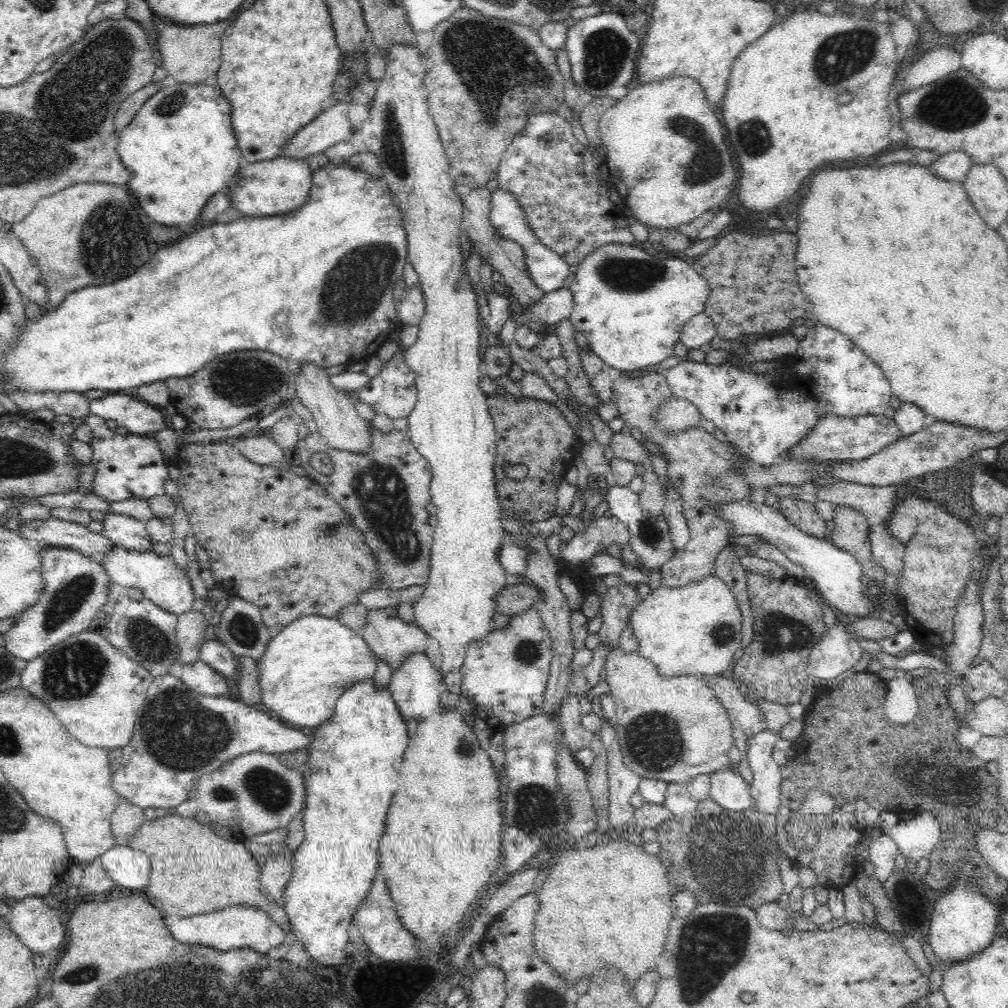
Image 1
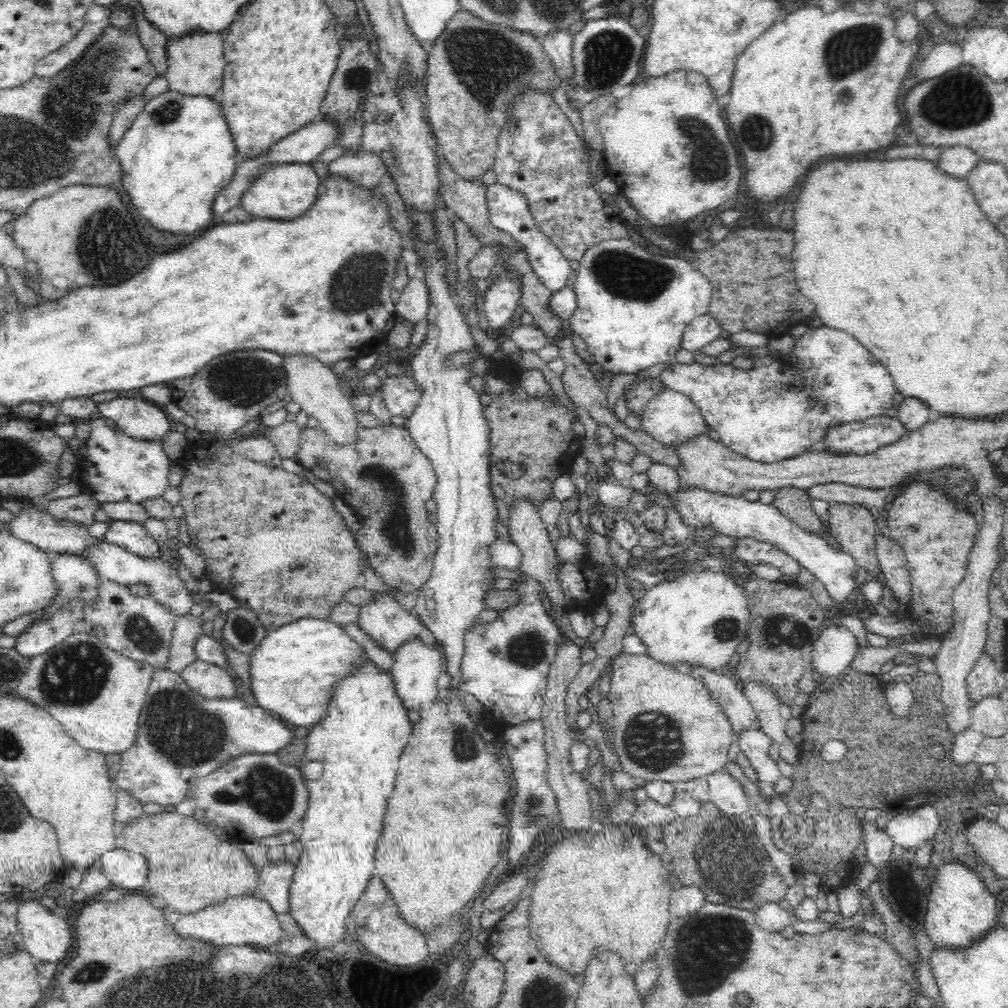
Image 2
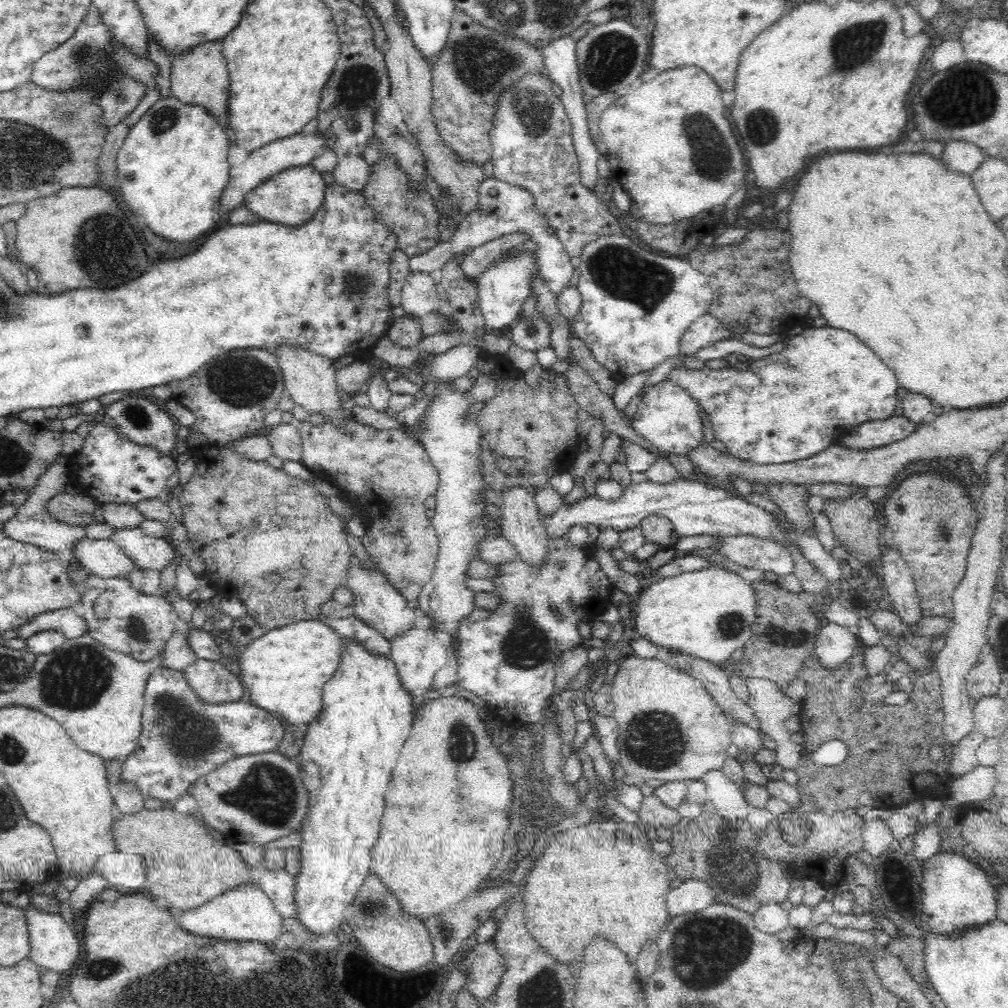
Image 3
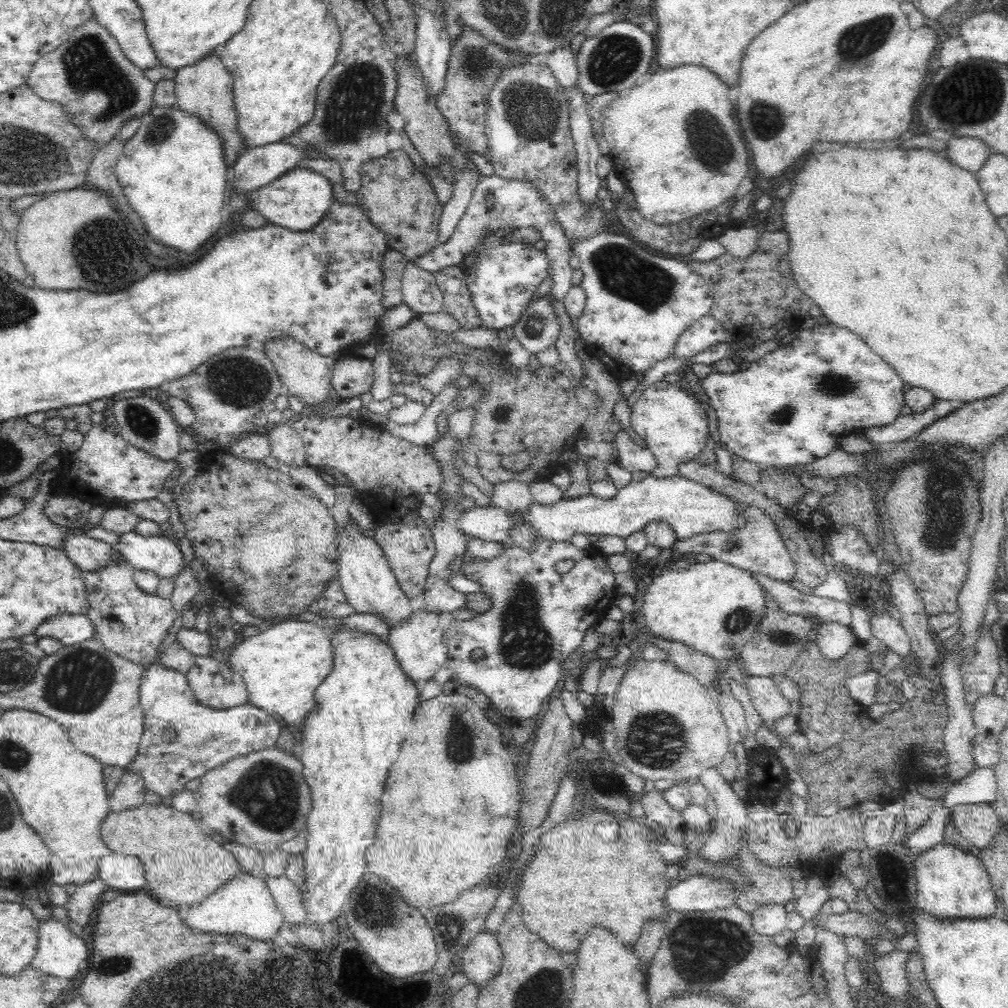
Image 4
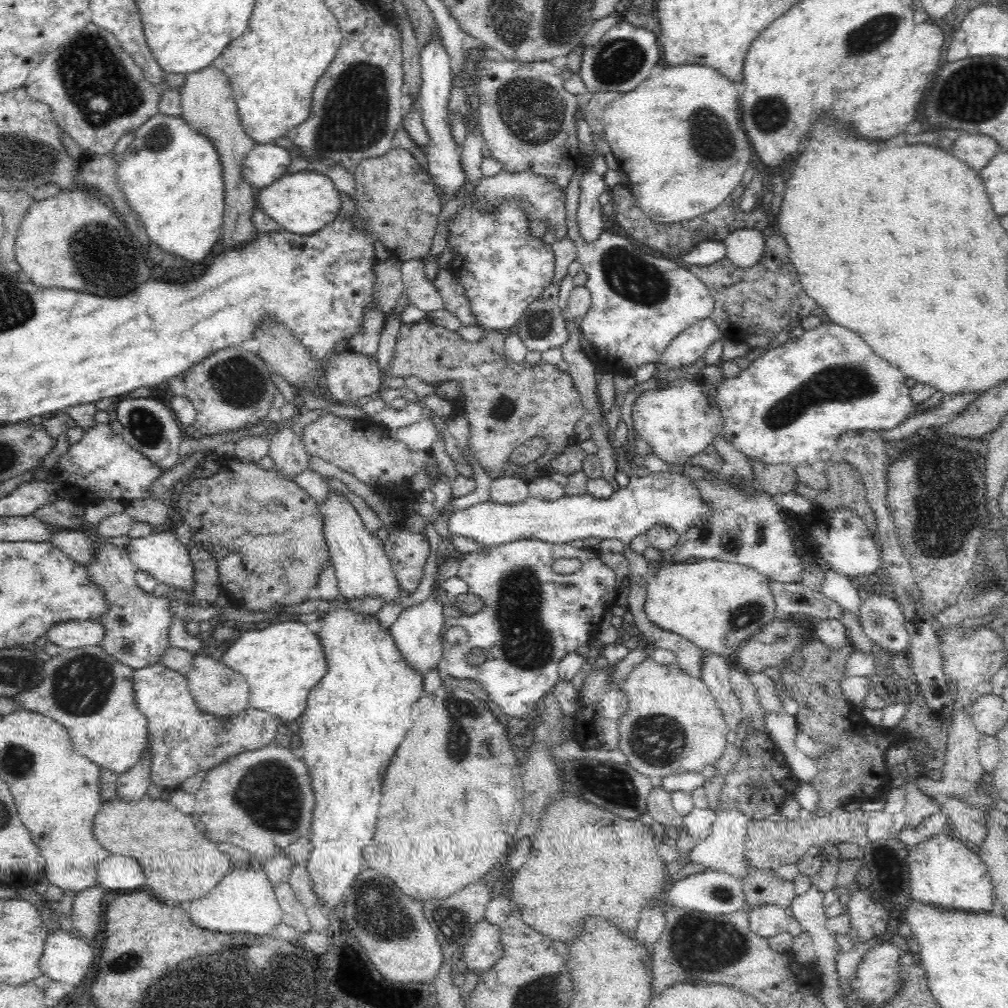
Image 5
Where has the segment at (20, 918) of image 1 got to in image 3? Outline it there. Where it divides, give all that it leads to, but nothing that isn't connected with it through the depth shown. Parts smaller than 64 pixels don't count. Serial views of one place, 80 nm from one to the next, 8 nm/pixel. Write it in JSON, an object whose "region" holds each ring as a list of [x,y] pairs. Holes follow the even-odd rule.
{"region":[[[28,905],[24,910],[28,928],[28,943],[30,952],[28,956],[40,969],[55,970],[60,973],[68,973],[80,960],[81,941],[76,937],[74,928],[67,924],[62,916],[49,913],[33,905]]]}

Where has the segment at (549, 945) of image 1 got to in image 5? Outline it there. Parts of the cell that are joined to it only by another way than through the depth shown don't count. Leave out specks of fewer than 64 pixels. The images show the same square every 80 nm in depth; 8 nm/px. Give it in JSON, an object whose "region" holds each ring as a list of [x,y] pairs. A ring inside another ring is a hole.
{"region":[[[559,792],[556,800],[546,810],[540,822],[540,830],[532,836],[532,852],[528,862],[512,876],[512,894],[509,894],[514,906],[518,908],[523,922],[533,930],[540,932],[552,942],[559,941],[566,946],[574,940],[574,930],[582,922],[582,910],[586,916],[610,918],[616,928],[635,938],[640,911],[648,905],[661,904],[668,886],[665,883],[666,862],[658,856],[654,835],[649,825],[639,819],[625,819],[597,807],[588,801],[578,799],[575,793],[563,797]]]}

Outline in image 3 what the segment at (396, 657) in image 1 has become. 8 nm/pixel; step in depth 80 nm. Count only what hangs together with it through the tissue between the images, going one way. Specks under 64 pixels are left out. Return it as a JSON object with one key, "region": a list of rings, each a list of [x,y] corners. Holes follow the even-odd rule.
{"region":[[[356,558],[353,559],[352,566],[347,574],[345,586],[349,588],[355,596],[354,614],[358,619],[364,622],[364,625],[374,628],[378,634],[384,637],[384,640],[391,642],[403,632],[414,628],[416,614],[414,609],[406,605],[407,599],[386,581],[386,577],[378,569],[362,568]]]}

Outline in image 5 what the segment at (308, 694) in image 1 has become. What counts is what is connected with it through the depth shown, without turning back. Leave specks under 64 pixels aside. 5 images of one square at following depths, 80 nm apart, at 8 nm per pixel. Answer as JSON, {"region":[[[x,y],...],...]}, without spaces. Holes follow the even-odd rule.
{"region":[[[284,620],[284,622],[268,625],[261,630],[248,630],[228,648],[228,652],[223,655],[220,662],[239,672],[246,679],[250,690],[250,706],[273,714],[281,723],[296,727],[300,715],[307,708],[310,690],[320,682],[328,670],[326,652],[322,650],[323,646],[320,646],[318,642],[319,636],[314,632],[316,632],[314,626],[297,620]]]}

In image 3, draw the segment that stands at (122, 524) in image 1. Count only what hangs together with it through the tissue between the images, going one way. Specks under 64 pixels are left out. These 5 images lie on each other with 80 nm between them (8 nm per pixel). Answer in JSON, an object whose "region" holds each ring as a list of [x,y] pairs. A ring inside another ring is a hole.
{"region":[[[140,527],[114,529],[108,538],[115,542],[124,554],[131,556],[136,566],[145,570],[161,571],[172,560],[178,561],[178,554],[169,539],[148,536]]]}

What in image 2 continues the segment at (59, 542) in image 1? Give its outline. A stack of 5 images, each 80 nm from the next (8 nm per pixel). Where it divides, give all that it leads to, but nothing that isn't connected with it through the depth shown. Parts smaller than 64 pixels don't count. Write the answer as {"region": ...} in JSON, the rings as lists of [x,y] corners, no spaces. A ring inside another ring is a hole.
{"region":[[[19,509],[15,520],[10,523],[10,532],[16,538],[37,546],[40,550],[47,553],[49,557],[54,556],[54,554],[75,554],[86,557],[91,546],[104,541],[104,538],[96,538],[90,535],[88,529],[82,525],[58,521],[50,514],[43,514],[43,512],[37,512],[37,510]]]}

